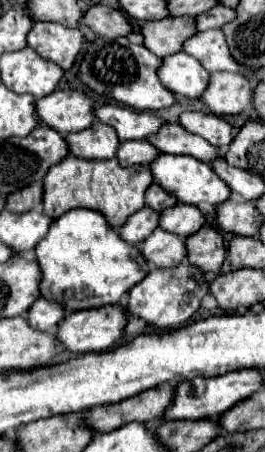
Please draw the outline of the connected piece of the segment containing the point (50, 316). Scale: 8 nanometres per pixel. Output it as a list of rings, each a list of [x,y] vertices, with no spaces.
[[[38,298],[26,314],[26,320],[32,328],[42,330],[42,332],[50,332],[50,334],[56,332],[56,324],[62,318],[64,318],[64,308],[54,302],[48,302],[44,298]]]

